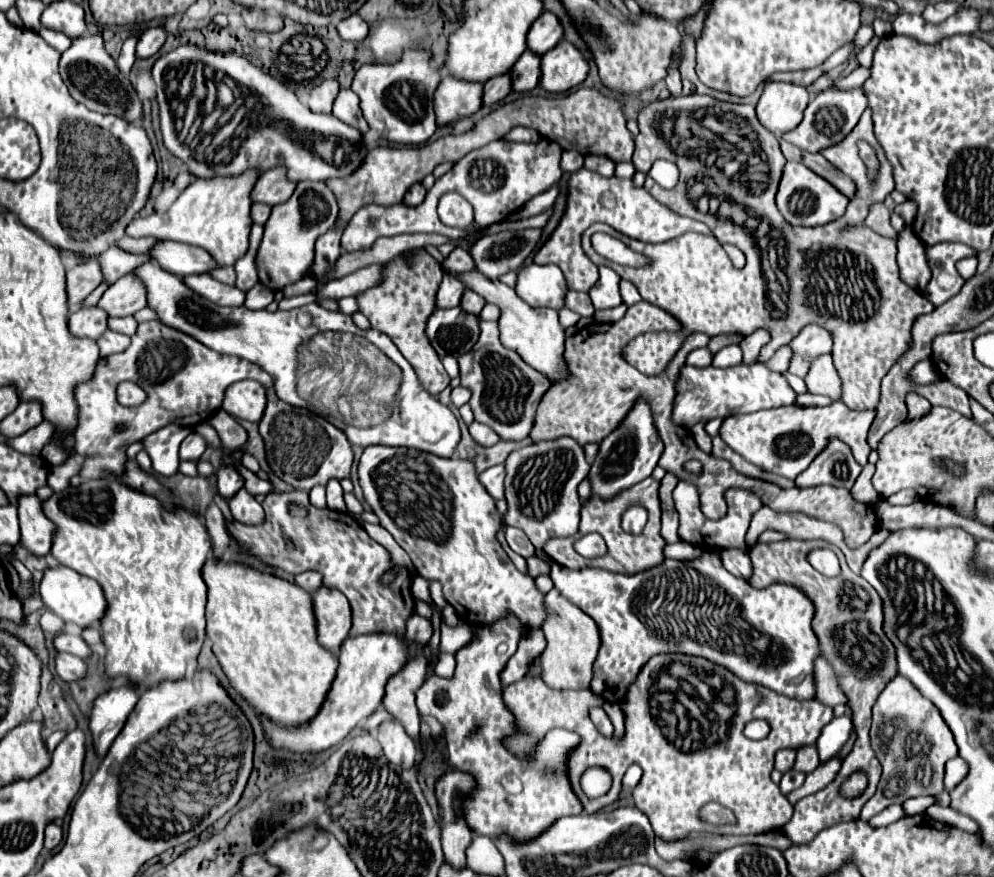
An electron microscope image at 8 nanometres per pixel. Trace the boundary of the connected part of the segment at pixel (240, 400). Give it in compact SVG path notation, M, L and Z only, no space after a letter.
M242 380L226 390L222 408L242 420L258 422L266 408L266 388L256 380Z

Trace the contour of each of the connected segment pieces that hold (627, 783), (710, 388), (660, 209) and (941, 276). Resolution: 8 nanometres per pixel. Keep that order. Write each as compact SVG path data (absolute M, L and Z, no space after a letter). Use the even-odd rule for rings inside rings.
M632 764L632 766L628 768L628 772L626 772L622 784L624 784L626 790L632 790L632 788L640 782L640 778L642 778L642 768L640 768L638 764Z
M738 364L730 368L696 368L682 366L676 382L676 398L672 410L672 422L678 426L692 428L696 422L708 422L712 418L726 418L730 414L758 412L766 408L778 408L794 404L796 392L790 388L786 378L778 372L768 370L764 364Z
M580 168L574 174L570 174L568 180L568 202L564 216L560 218L556 230L550 234L550 238L542 244L542 248L536 252L534 262L536 264L556 264L564 272L566 284L570 290L578 292L588 292L596 280L598 280L598 266L588 260L580 246L580 236L582 232L592 226L594 222L604 222L612 226L614 230L642 240L642 242L664 242L670 238L676 238L688 230L700 232L700 234L710 234L710 228L698 220L684 218L658 200L654 200L644 188L636 188L632 180L622 180L622 178L604 178L592 170Z
M940 242L938 246L926 246L926 258L932 272L932 280L926 286L924 294L934 304L940 306L958 294L965 280L960 278L956 270L956 262L976 254L970 246L958 242ZM942 288L942 294L940 294Z

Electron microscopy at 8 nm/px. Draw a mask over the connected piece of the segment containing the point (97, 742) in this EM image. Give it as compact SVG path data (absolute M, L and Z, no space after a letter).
M126 684L116 690L104 692L102 696L96 698L94 710L90 714L90 732L92 732L92 744L98 760L106 756L110 744L120 734L136 702L138 702L136 690Z

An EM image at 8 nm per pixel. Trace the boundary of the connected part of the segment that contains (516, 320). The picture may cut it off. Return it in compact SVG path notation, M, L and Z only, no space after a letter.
M466 272L466 274L462 274L462 280L468 288L472 288L476 294L480 294L486 302L492 302L500 308L500 320L498 320L500 342L506 348L516 350L524 362L528 362L532 368L542 372L550 382L566 376L566 364L564 364L564 356L562 356L562 352L564 352L564 330L558 322L556 310L550 310L550 308L534 310L532 306L526 306L526 302L522 302L518 298L518 294L514 294L514 288L502 284L500 280L484 278L482 274Z

